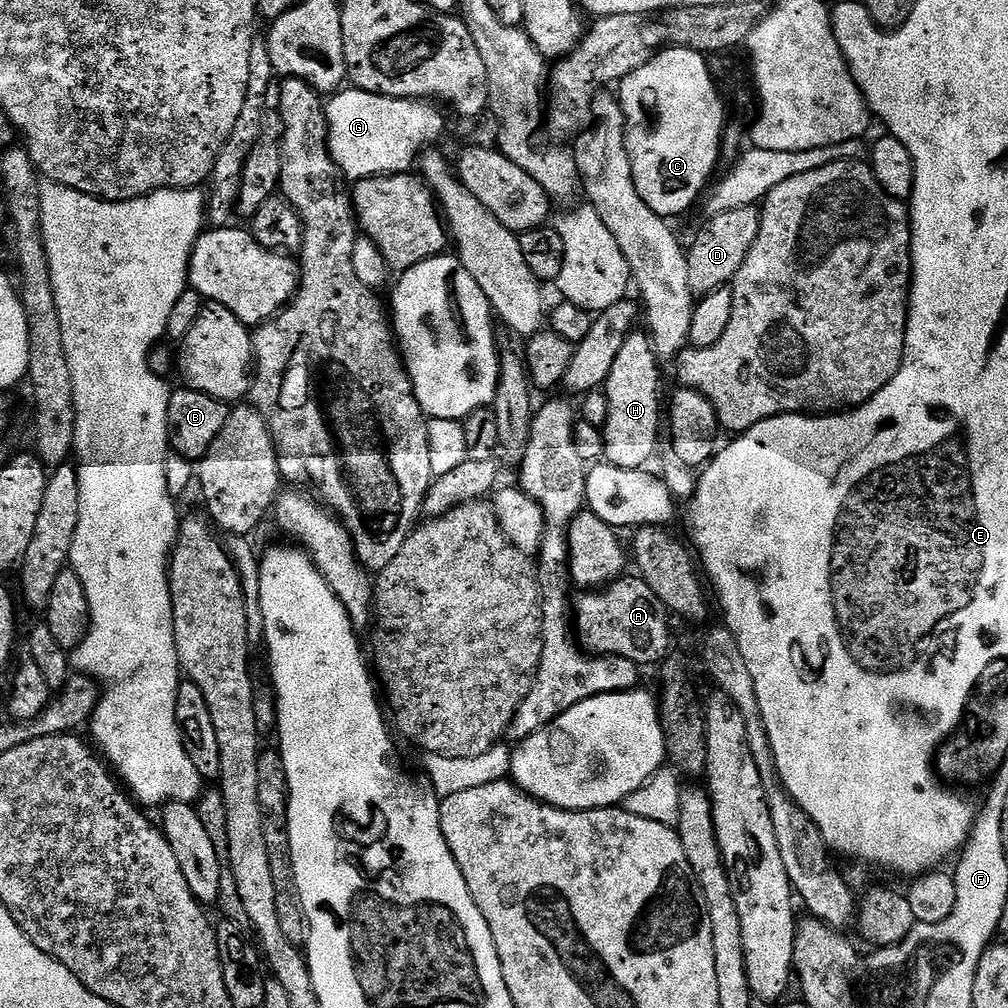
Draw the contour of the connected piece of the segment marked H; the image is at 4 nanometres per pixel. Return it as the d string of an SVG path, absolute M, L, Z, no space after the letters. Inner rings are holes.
M633 331L625 338L622 350L618 350L618 358L614 358L614 366L610 370L606 385L610 414L602 429L603 459L619 468L643 469L647 465L644 463L656 452L656 443L660 440L660 424L662 428L662 412L660 416L662 364L656 359L651 335L641 332Z

